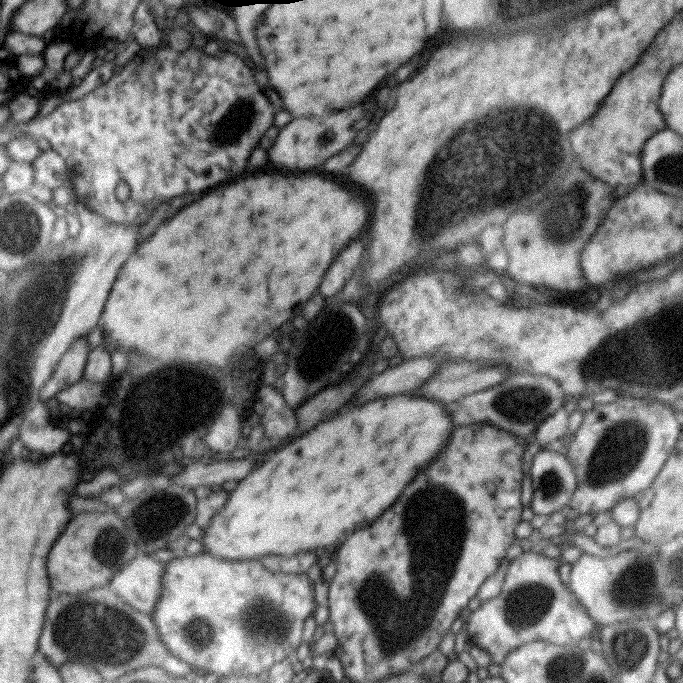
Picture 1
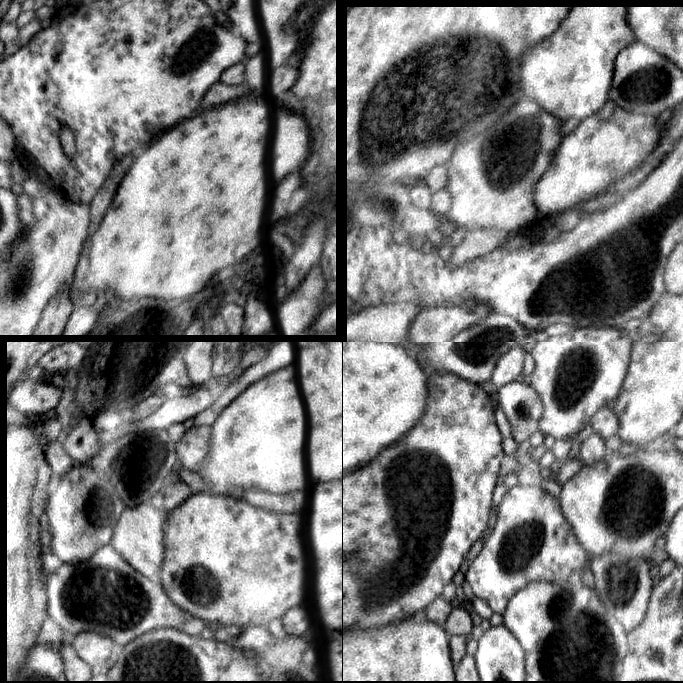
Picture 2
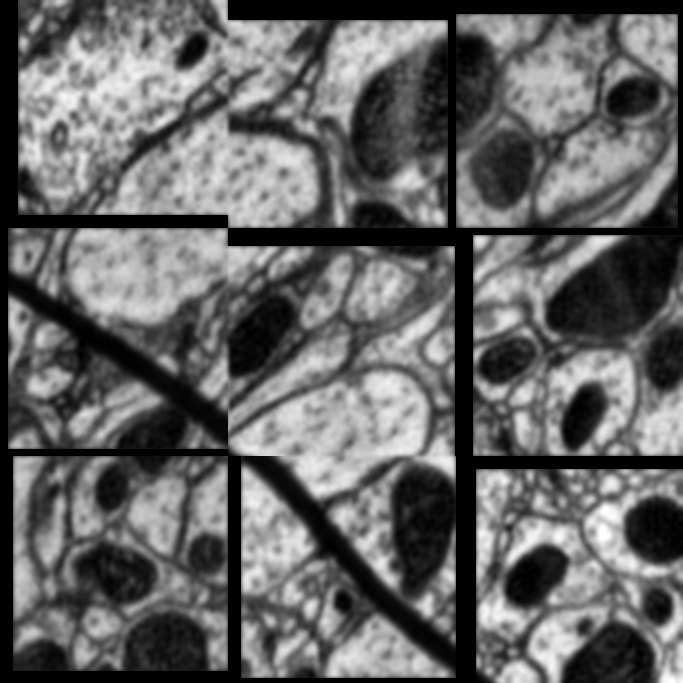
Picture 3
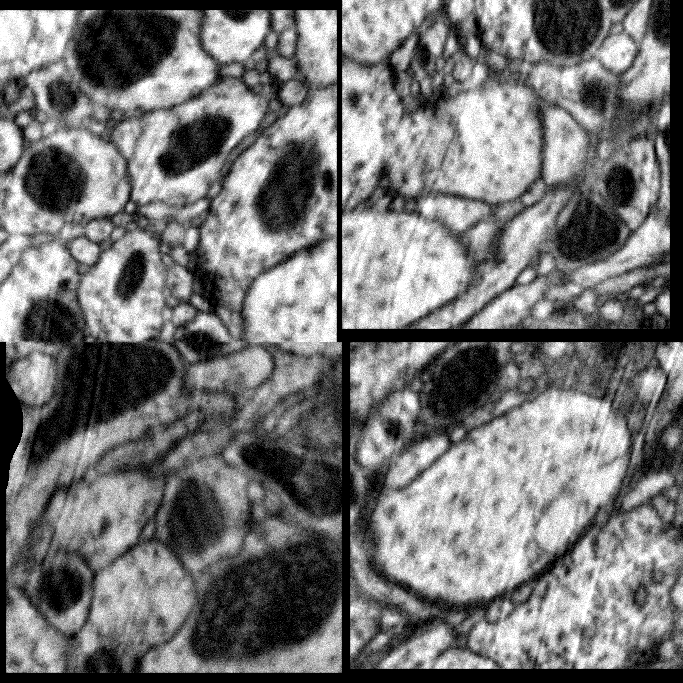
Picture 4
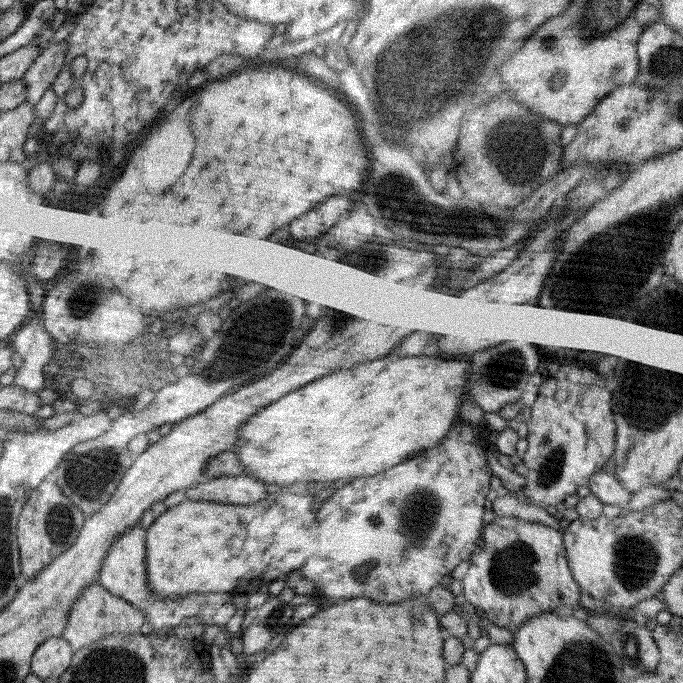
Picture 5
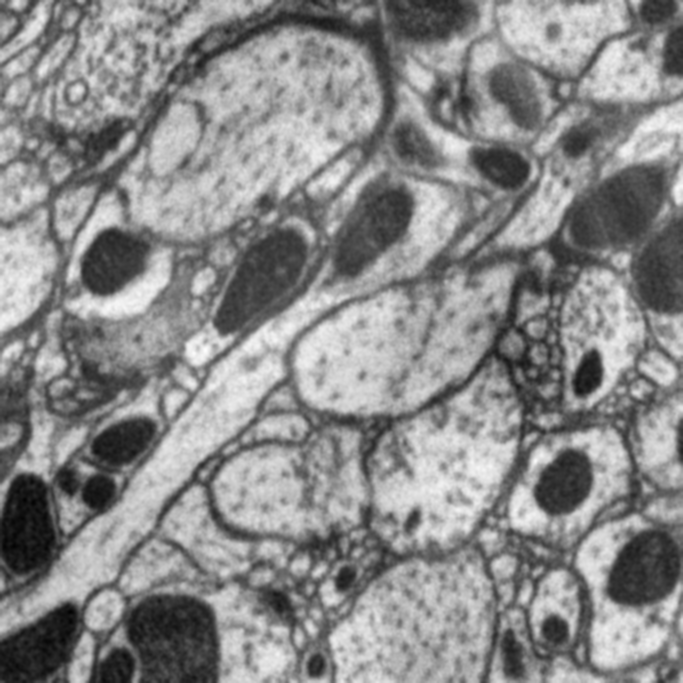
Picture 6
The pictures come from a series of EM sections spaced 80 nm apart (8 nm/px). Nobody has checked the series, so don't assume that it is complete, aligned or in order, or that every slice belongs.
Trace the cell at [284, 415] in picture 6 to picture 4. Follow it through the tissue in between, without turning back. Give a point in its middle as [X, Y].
[458, 213]

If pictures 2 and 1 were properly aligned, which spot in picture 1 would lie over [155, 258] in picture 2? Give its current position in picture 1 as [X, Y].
[181, 315]

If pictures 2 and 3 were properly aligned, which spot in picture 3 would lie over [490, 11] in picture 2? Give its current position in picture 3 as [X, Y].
[481, 21]

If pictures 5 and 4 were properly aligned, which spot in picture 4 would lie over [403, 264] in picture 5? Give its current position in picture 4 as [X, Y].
[322, 421]

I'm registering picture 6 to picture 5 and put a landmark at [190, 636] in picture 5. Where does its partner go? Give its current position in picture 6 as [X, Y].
[264, 587]

